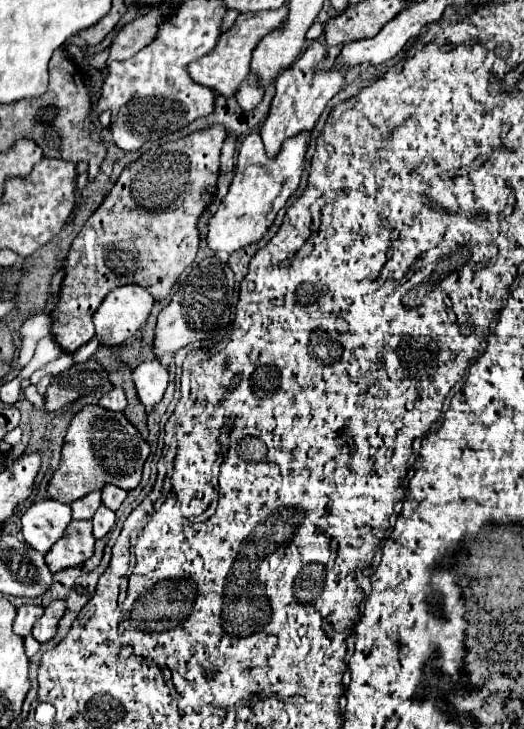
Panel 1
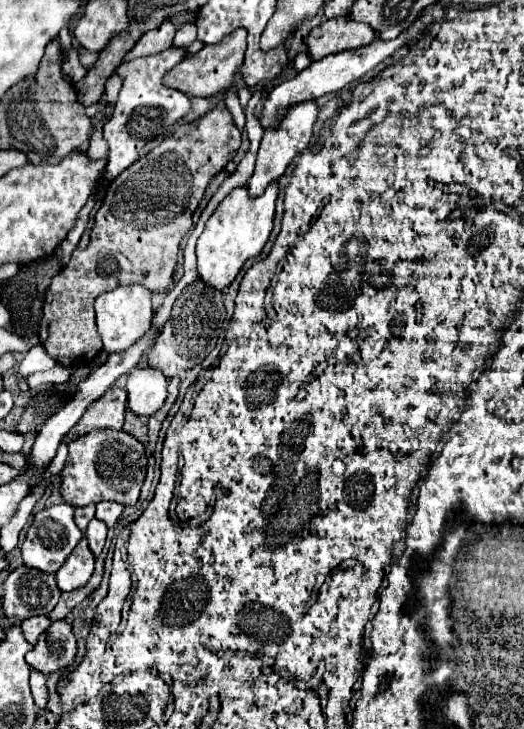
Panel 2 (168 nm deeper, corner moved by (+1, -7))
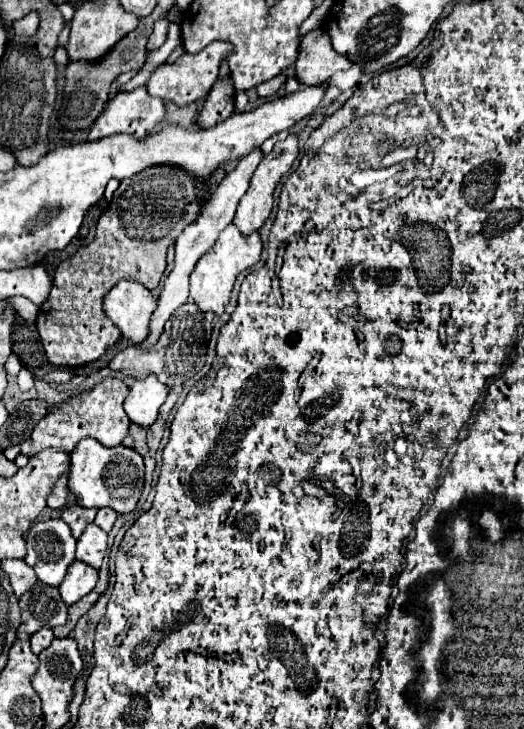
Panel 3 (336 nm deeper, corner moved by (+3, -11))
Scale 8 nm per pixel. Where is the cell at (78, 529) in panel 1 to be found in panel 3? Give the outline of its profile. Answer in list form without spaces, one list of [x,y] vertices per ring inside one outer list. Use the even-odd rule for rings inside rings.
[[[74,562],[66,576],[64,576],[64,582],[60,584],[60,594],[62,594],[62,600],[72,606],[76,604],[82,596],[86,596],[88,592],[92,592],[92,588],[96,586],[98,582],[98,570],[94,568],[88,568],[88,564],[84,562]]]

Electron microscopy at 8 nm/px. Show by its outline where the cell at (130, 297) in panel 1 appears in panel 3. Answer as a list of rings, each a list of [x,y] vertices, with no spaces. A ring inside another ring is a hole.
[[[122,280],[104,298],[104,310],[108,318],[120,328],[122,338],[128,342],[144,342],[150,330],[150,316],[156,310],[156,298],[152,292],[132,280]]]

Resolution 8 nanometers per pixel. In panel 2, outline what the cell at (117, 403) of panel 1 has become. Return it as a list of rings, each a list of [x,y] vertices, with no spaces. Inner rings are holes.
[[[112,386],[102,398],[92,402],[84,412],[82,420],[68,432],[66,442],[94,430],[94,428],[112,428],[120,430],[124,424],[124,406],[126,406],[126,390]]]

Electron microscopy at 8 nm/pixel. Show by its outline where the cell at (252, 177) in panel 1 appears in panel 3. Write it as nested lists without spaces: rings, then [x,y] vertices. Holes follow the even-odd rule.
[[[230,224],[218,236],[216,244],[198,260],[198,264],[196,264],[196,268],[190,276],[188,302],[194,302],[200,312],[214,312],[216,316],[224,314],[224,310],[228,306],[228,300],[230,300],[232,286],[236,282],[236,276],[240,272],[244,272],[246,268],[254,266],[260,260],[260,252],[262,252],[262,240],[260,240],[258,232],[244,238],[244,236],[240,236],[240,230],[234,224]]]

